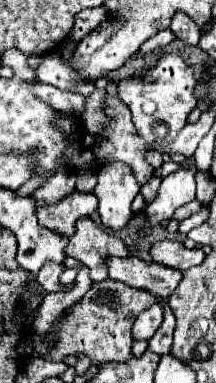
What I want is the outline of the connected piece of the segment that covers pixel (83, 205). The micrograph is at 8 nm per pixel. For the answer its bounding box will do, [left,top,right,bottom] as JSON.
[36,192,98,238]

